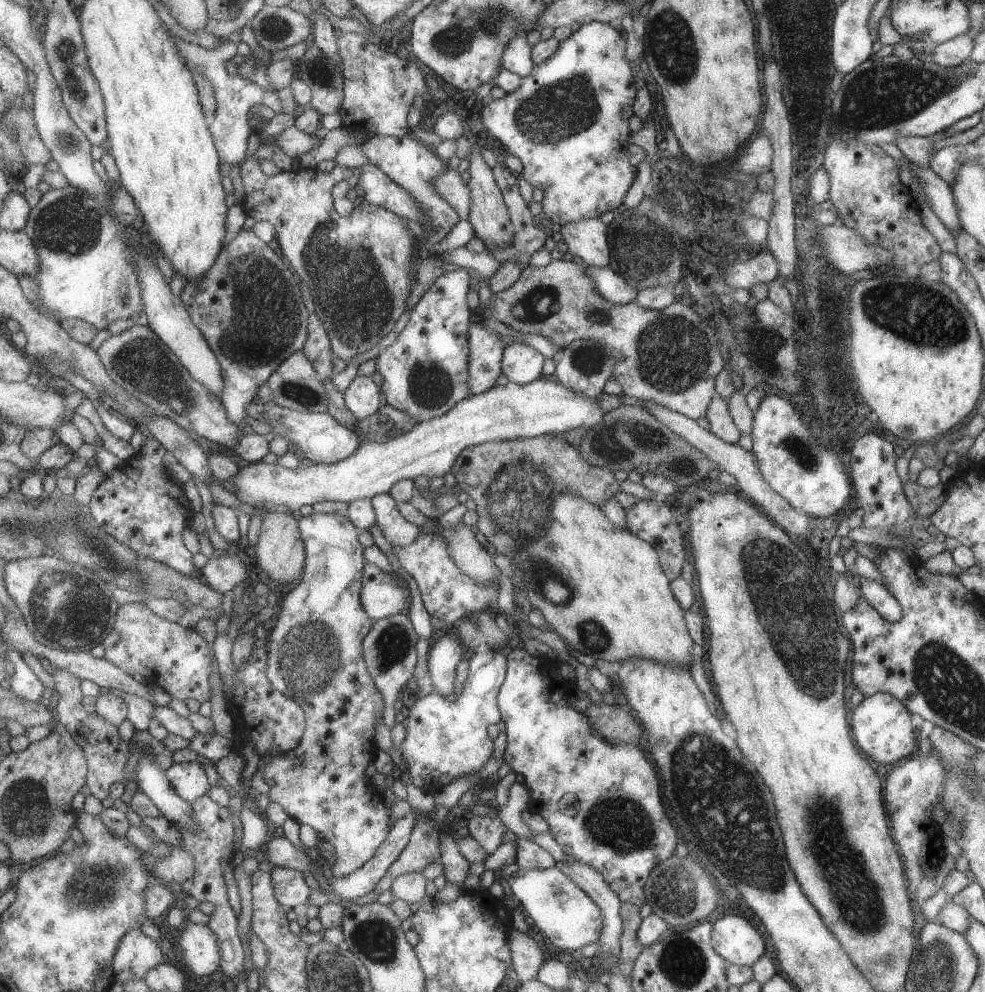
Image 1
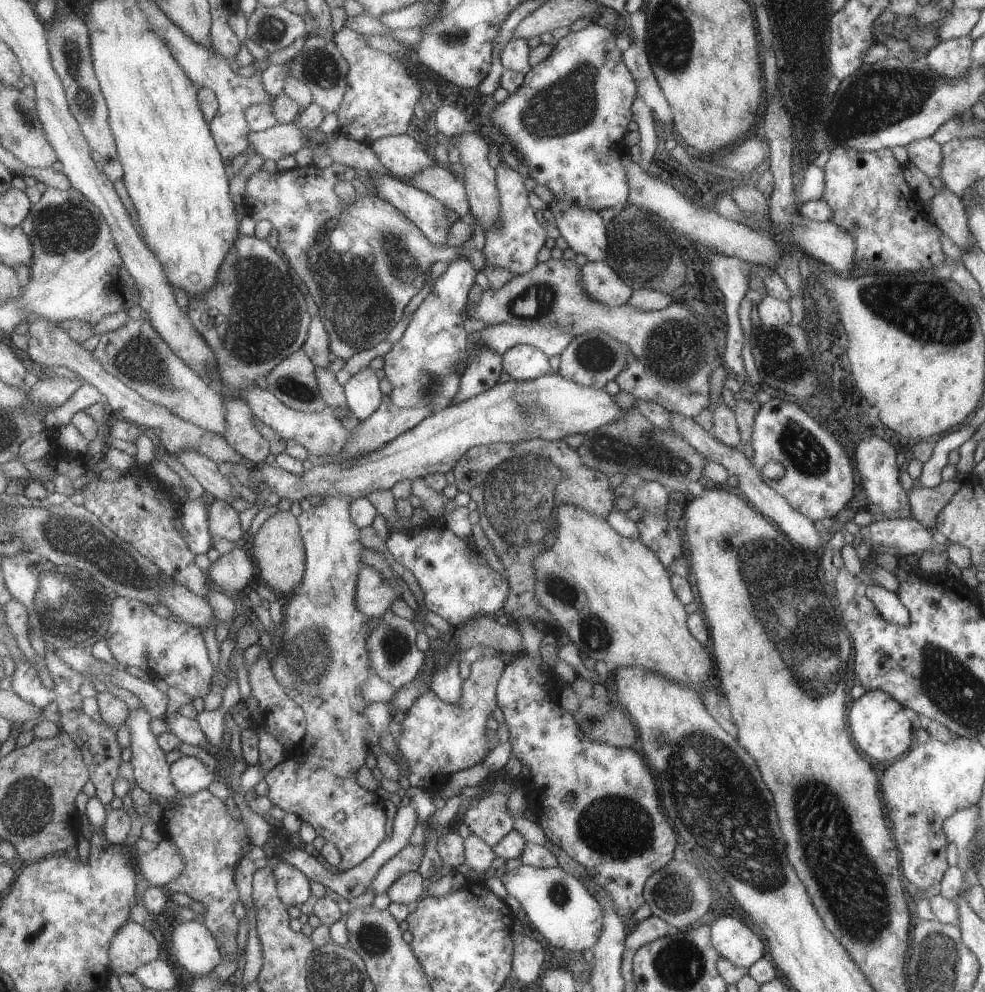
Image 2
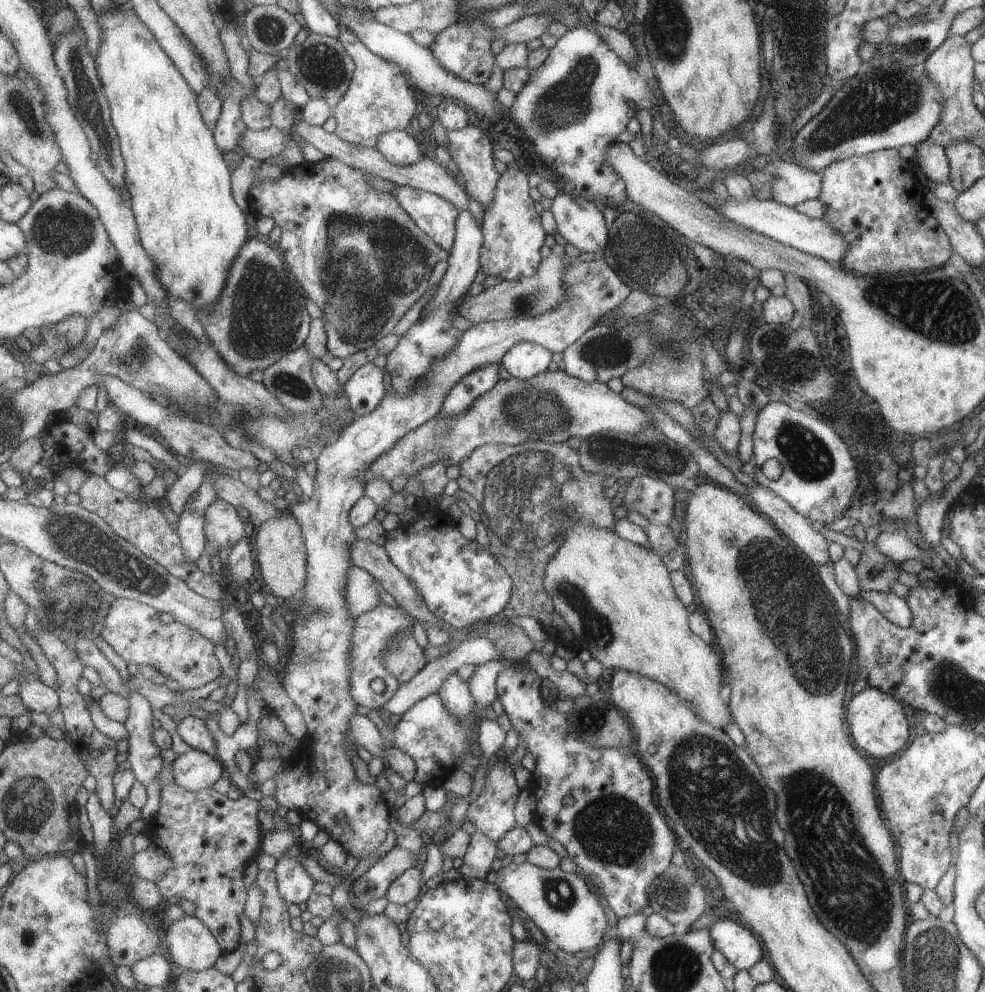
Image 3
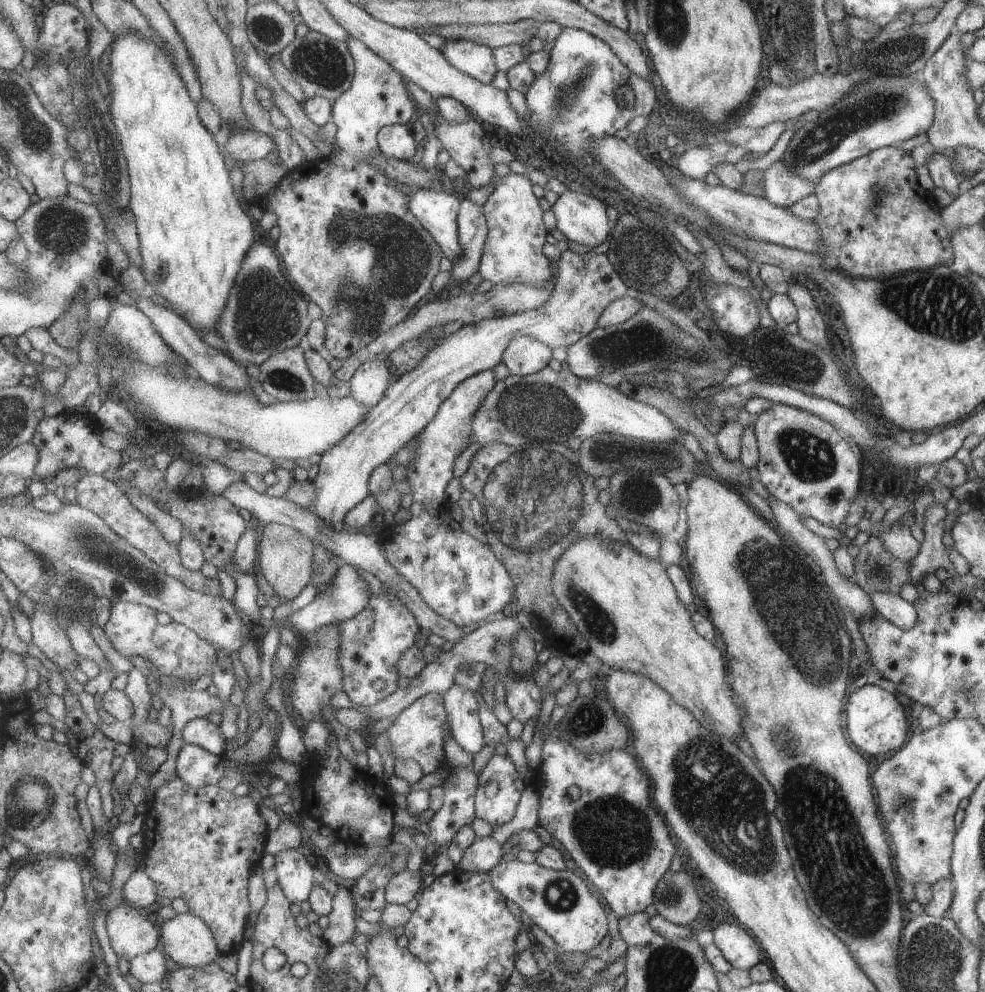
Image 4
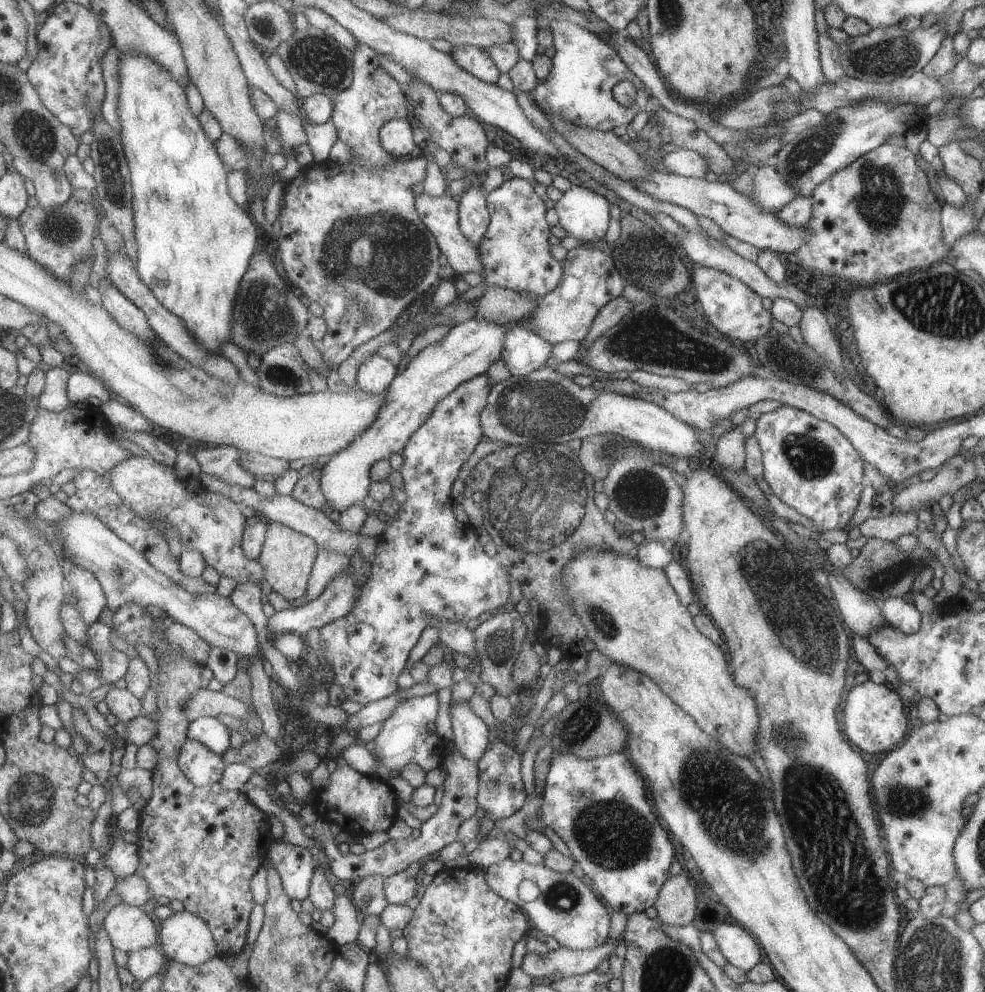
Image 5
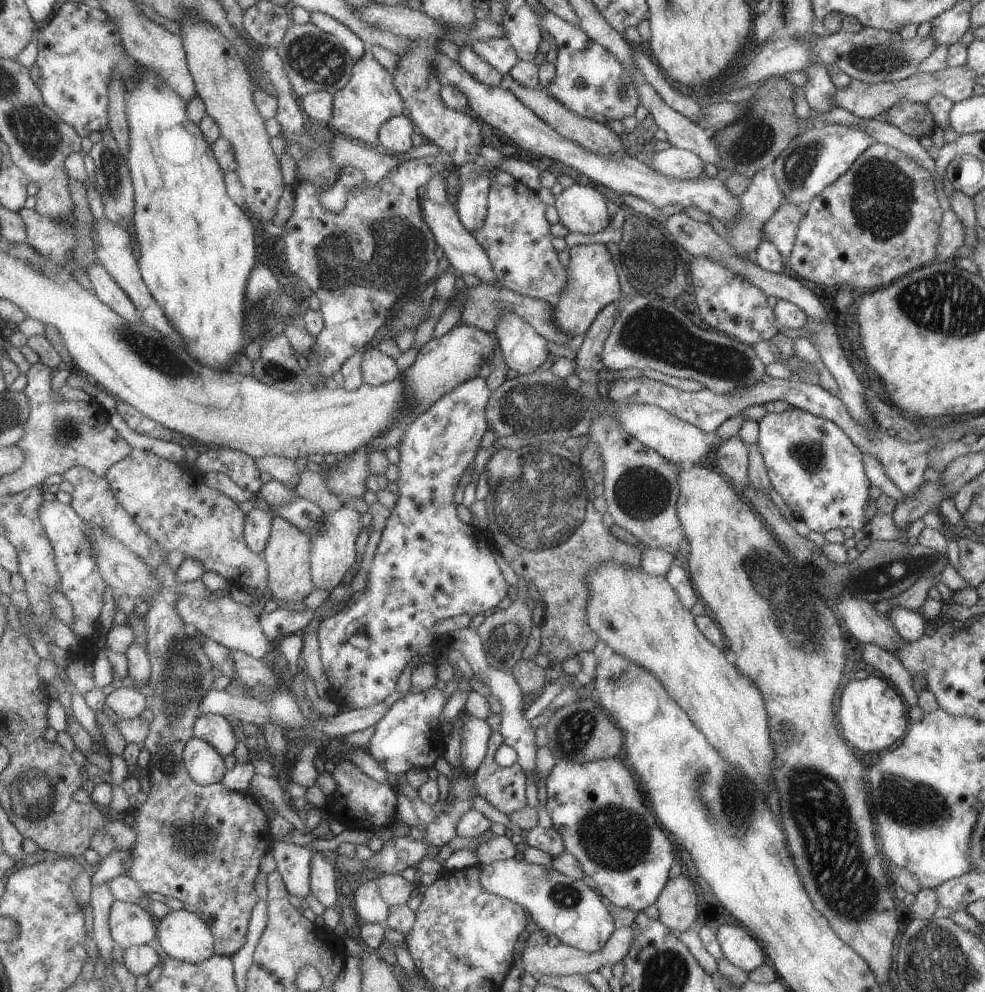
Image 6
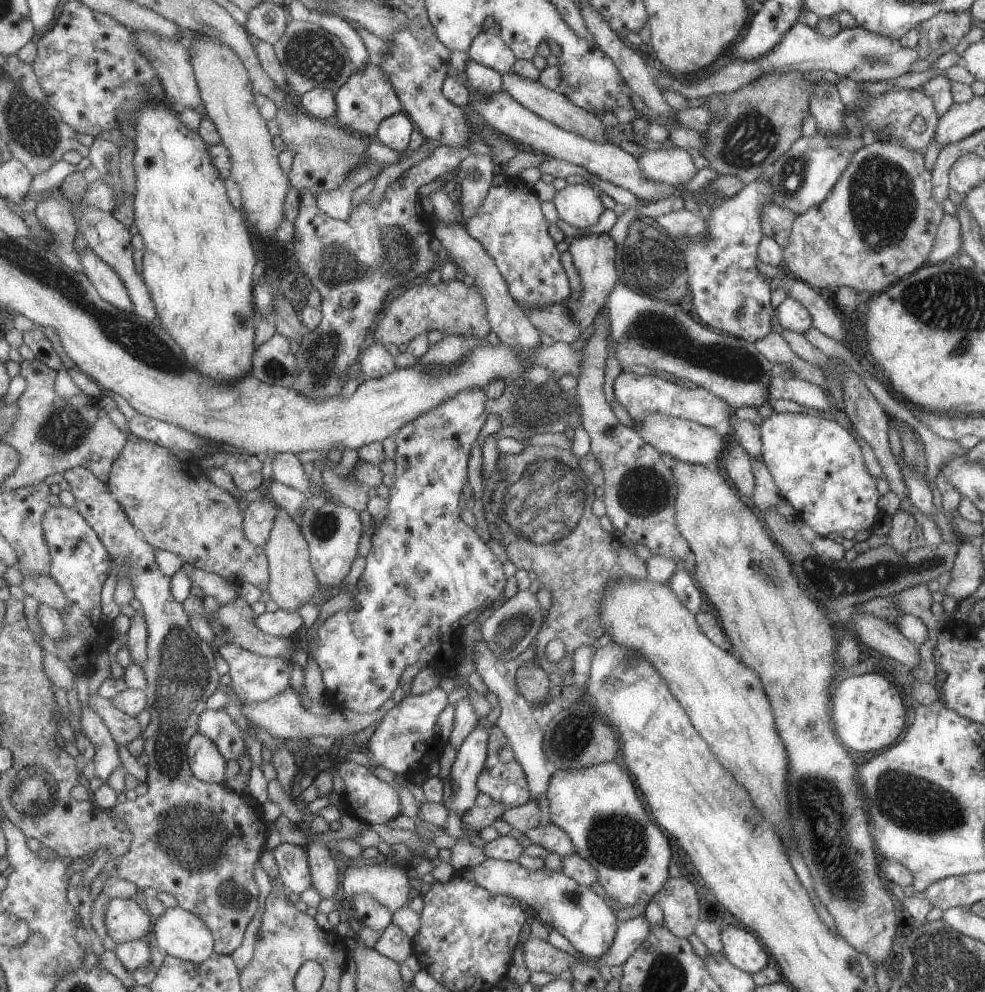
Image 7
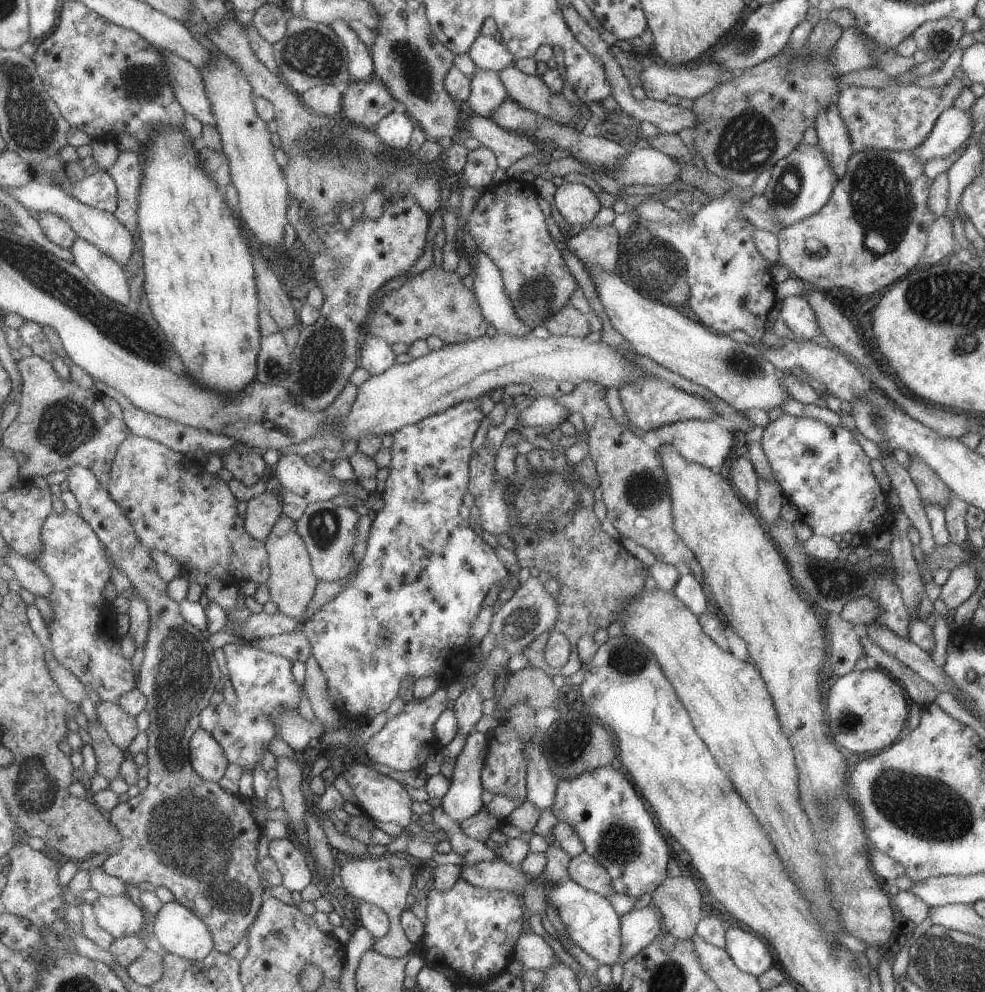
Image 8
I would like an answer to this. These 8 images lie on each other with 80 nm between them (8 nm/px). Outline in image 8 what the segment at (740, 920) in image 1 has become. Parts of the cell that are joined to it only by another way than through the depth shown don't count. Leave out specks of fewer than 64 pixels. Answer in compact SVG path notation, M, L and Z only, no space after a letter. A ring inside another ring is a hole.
M740 926L729 927L724 932L724 941L725 952L741 972L757 976L773 964L768 944L763 944Z

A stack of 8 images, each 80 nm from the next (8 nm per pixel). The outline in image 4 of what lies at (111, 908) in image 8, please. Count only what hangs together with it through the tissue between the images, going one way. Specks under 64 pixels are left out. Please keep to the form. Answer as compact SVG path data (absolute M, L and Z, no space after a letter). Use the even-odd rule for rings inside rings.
M131 905L114 907L107 914L107 933L111 947L113 948L117 958L122 958L130 962L136 956L151 952L159 948L157 944L163 940L162 936L157 932L157 928L147 920L145 913Z

